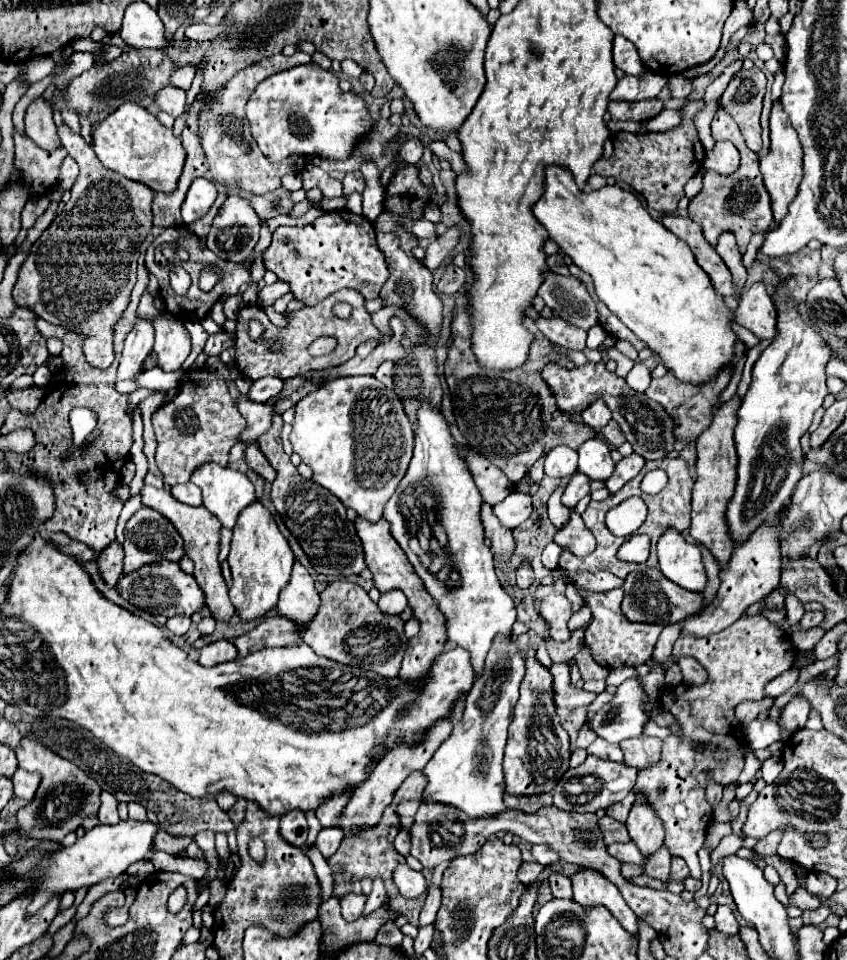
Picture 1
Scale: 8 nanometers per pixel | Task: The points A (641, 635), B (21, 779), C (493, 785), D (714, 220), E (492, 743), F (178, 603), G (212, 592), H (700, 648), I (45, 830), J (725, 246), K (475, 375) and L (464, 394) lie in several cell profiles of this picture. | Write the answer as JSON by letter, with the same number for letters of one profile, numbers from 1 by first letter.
{"A":1,"B":2,"C":3,"D":4,"E":3,"F":5,"G":6,"H":7,"I":8,"J":9,"K":10,"L":10}

